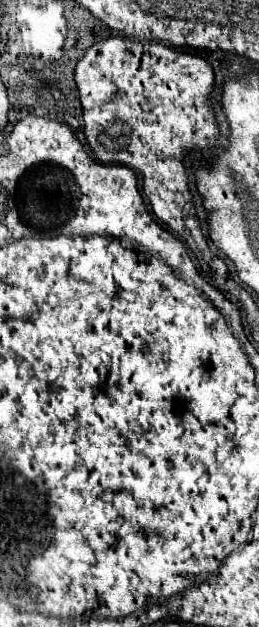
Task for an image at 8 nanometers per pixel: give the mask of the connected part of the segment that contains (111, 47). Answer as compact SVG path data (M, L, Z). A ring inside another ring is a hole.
M110 37L102 43L92 45L86 55L76 65L76 83L80 91L80 103L84 107L84 133L90 149L102 163L116 163L130 167L132 171L142 175L146 197L154 209L154 215L172 231L186 233L186 237L178 235L188 247L198 255L210 255L206 259L210 263L216 285L222 289L222 281L226 281L228 267L224 261L216 259L208 251L208 241L202 235L200 221L192 209L192 195L188 191L188 175L182 165L182 153L190 149L198 149L202 153L210 153L216 147L218 125L214 119L214 111L210 107L210 91L214 87L214 71L212 67L194 55L178 53L164 43L154 41L136 41L126 37Z

